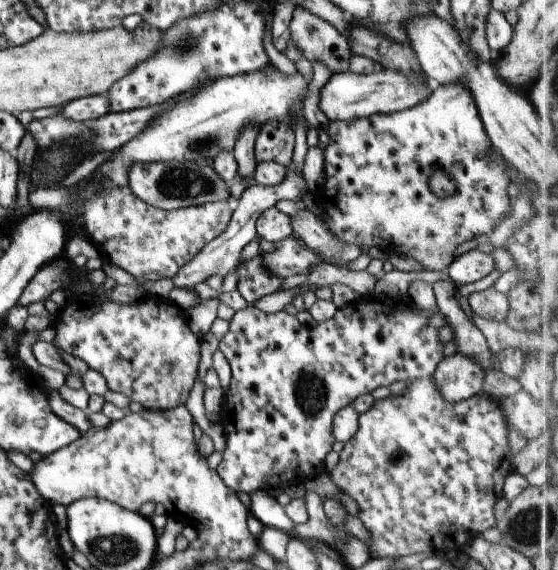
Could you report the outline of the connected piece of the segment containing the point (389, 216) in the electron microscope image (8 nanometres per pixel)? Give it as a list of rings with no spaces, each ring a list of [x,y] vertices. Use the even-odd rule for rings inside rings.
[[[445,83],[445,85],[436,85],[431,95],[421,103],[410,107],[406,110],[401,110],[395,113],[384,113],[370,115],[363,119],[356,119],[353,121],[330,121],[327,127],[329,133],[329,145],[325,147],[324,163],[325,163],[325,185],[317,192],[312,192],[313,201],[317,205],[321,205],[325,212],[325,221],[329,225],[331,233],[341,239],[343,243],[351,243],[358,248],[361,247],[375,247],[382,249],[387,254],[400,254],[413,257],[427,271],[446,271],[451,265],[455,255],[456,248],[465,241],[471,241],[475,237],[487,235],[501,223],[505,214],[511,209],[511,199],[507,195],[507,187],[509,187],[509,173],[507,173],[507,162],[504,157],[493,153],[493,147],[487,141],[486,131],[481,121],[475,99],[471,95],[471,91],[465,87],[463,83]],[[433,171],[447,171],[449,177],[453,177],[453,181],[457,183],[457,193],[453,193],[451,197],[437,197],[431,189],[429,189],[429,177],[433,175]]]

